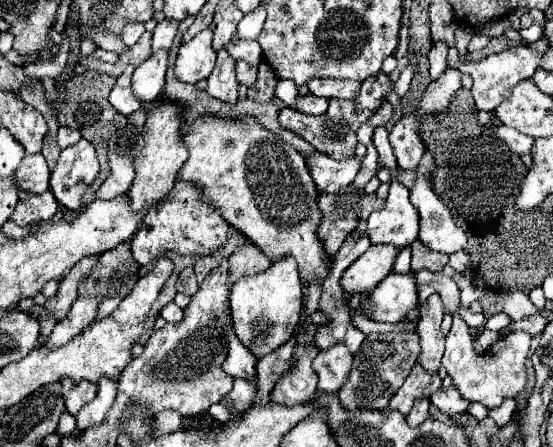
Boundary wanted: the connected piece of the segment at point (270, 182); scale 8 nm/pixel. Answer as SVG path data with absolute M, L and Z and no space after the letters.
M202 116L194 120L188 132L182 136L188 148L188 160L180 168L176 180L190 182L202 192L202 200L214 206L222 218L252 240L272 262L280 256L290 254L298 262L298 272L306 280L322 280L330 268L330 258L324 252L316 228L320 224L320 210L316 208L318 188L306 168L306 160L292 146L278 140L272 132L264 130L254 118L244 120L222 120L218 116Z

